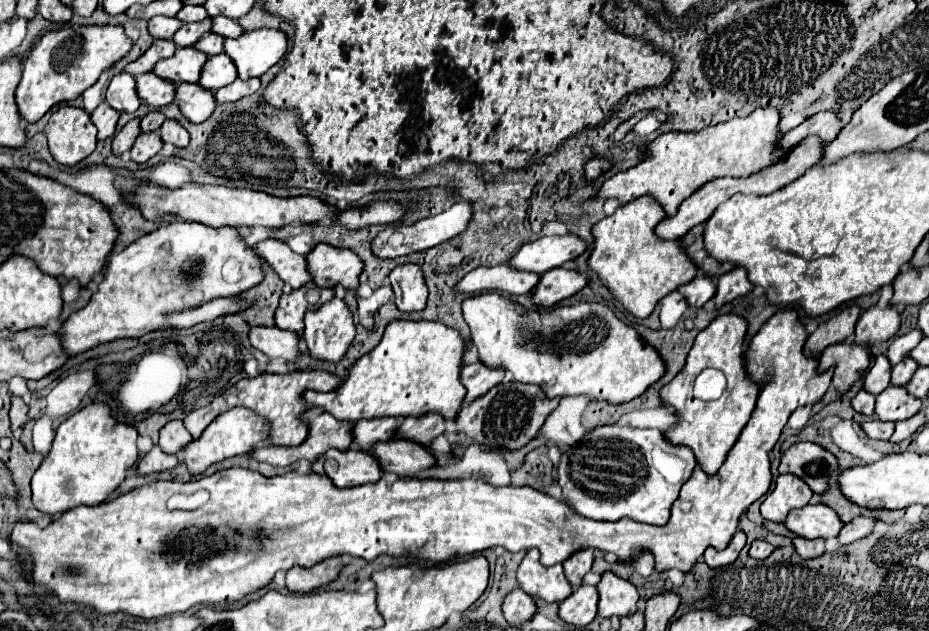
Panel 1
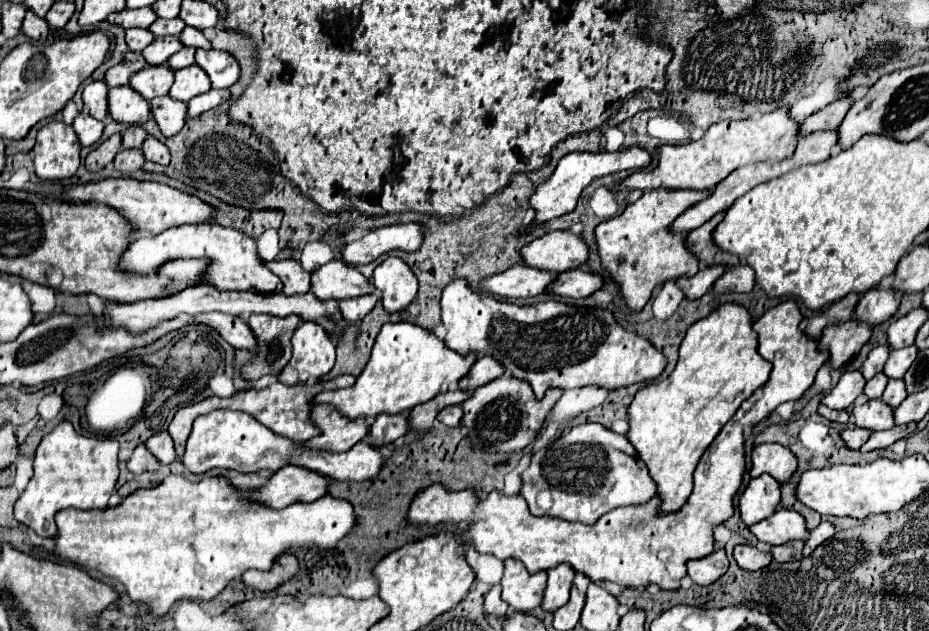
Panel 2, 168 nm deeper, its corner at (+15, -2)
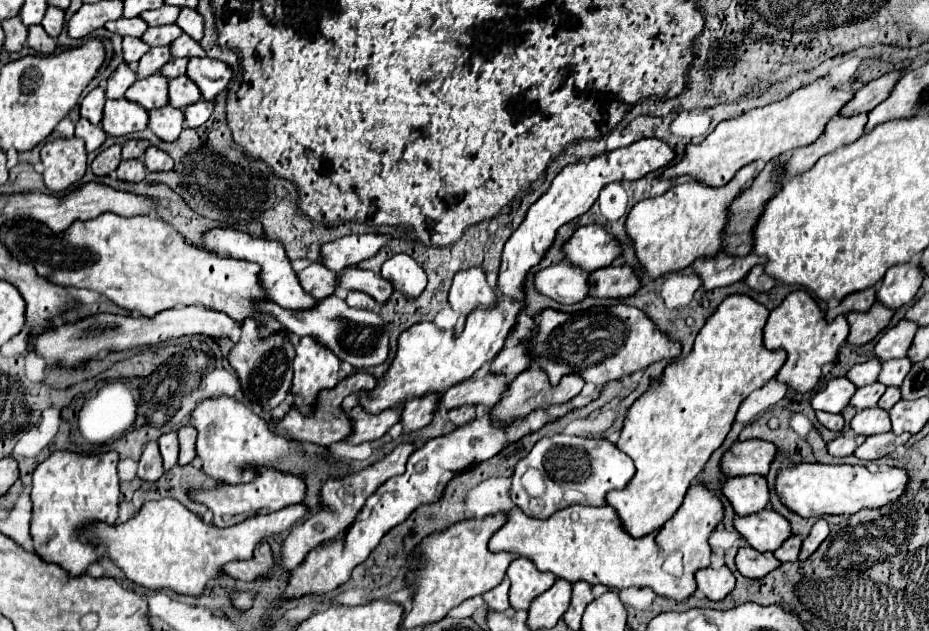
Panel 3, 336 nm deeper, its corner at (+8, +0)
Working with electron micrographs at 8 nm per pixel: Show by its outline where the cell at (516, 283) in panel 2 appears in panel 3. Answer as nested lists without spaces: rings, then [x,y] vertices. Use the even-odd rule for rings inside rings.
[[[559,262],[549,268],[539,270],[533,276],[537,292],[561,302],[573,304],[587,296],[587,276],[581,268],[575,268],[569,262]]]

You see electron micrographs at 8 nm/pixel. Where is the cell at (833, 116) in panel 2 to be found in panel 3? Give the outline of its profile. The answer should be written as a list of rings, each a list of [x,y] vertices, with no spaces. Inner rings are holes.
[[[891,72],[885,74],[877,80],[871,80],[869,84],[865,84],[863,88],[859,88],[855,92],[855,96],[851,98],[851,102],[847,102],[837,116],[857,116],[863,112],[871,112],[871,108],[875,108],[881,100],[887,98],[887,92],[891,92],[893,84],[899,80],[899,72]]]

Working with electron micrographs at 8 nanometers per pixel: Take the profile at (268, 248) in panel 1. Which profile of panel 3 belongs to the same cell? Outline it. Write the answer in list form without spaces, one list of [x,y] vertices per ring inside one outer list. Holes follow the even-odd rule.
[[[313,262],[307,268],[299,270],[297,278],[303,290],[307,290],[307,294],[311,294],[315,300],[331,296],[337,288],[337,274],[325,268],[321,262]]]

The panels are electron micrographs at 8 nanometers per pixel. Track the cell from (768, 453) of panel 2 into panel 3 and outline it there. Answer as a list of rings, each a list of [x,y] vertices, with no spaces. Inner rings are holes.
[[[767,440],[737,442],[723,456],[723,472],[729,476],[745,476],[745,474],[765,476],[775,456],[777,456],[777,446]]]

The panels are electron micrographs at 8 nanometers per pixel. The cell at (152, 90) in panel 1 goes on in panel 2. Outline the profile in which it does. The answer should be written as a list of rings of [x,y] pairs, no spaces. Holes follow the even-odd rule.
[[[120,86],[108,92],[108,114],[114,122],[122,124],[144,124],[150,120],[148,102],[144,102],[144,98],[130,86]]]

